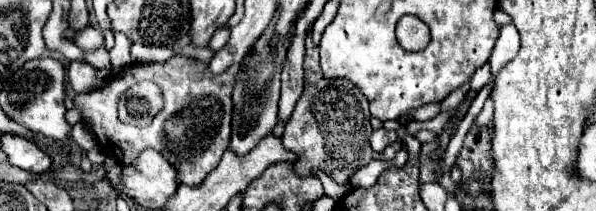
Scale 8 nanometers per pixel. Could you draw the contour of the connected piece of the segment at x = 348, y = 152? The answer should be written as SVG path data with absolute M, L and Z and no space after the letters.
M307 30L305 88L281 136L283 148L297 154L297 160L293 162L295 174L313 176L313 170L321 170L331 180L349 184L351 176L373 160L369 136L371 124L367 98L359 94L347 80L327 80L323 76L319 66L319 48L311 42L311 30Z

